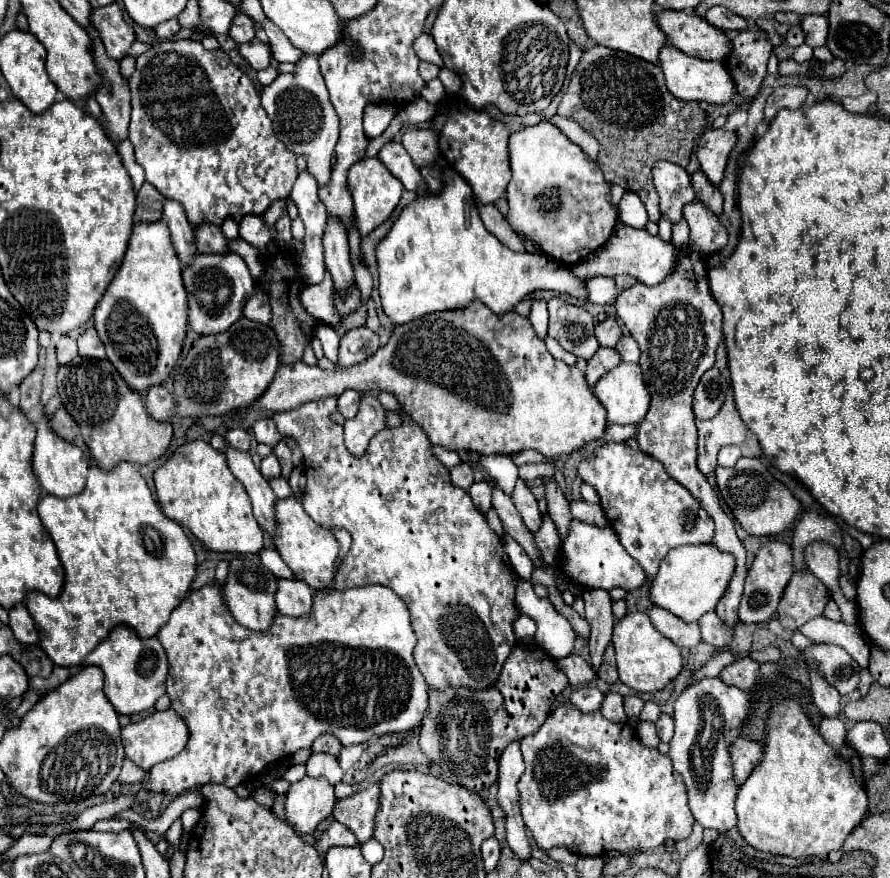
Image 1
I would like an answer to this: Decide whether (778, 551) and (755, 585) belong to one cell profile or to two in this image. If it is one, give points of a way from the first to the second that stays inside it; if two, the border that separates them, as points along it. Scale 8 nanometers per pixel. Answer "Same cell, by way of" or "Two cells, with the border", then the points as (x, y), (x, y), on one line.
Same cell, by way of (775, 577)

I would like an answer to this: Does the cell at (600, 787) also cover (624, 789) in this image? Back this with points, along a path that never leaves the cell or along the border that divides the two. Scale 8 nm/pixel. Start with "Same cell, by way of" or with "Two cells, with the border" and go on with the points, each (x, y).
Same cell, by way of (612, 790)

